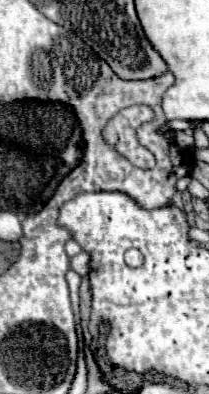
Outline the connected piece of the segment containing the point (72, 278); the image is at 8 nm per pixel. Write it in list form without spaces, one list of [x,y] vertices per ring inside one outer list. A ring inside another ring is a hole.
[[[69,269],[67,271],[67,283],[69,283],[69,291],[71,291],[71,303],[73,303],[73,309],[75,309],[75,315],[77,315],[79,313],[79,285],[81,285],[79,273]]]

